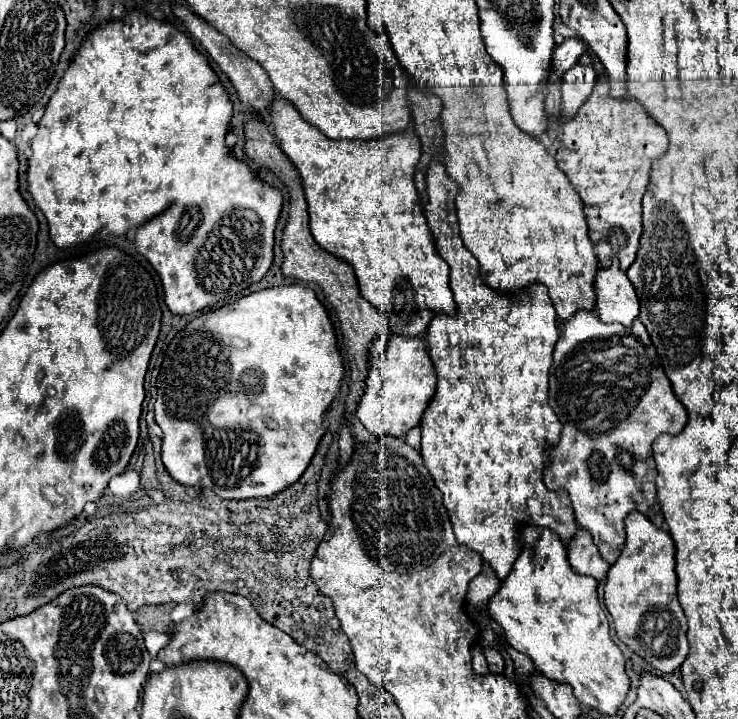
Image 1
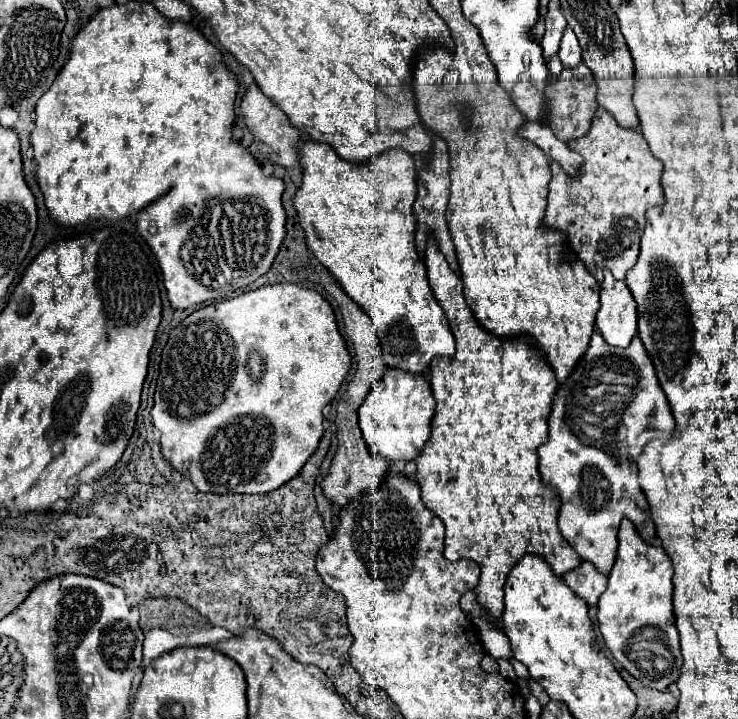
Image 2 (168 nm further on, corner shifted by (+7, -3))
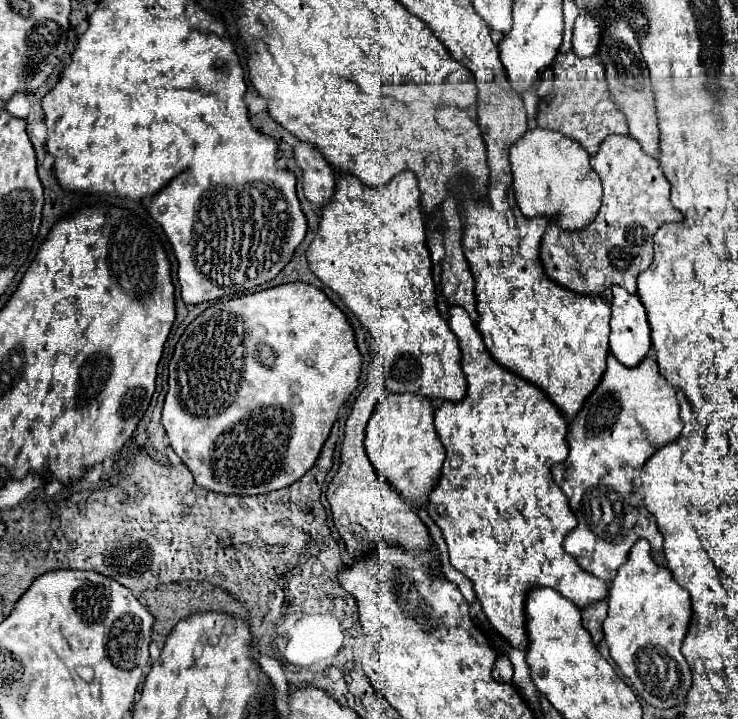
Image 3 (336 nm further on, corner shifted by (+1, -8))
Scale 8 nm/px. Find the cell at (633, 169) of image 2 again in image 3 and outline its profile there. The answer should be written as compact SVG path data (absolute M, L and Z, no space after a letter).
M608 136L598 154L592 156L592 168L604 188L596 222L582 232L564 232L552 222L542 238L540 260L546 276L562 288L596 294L610 302L612 284L636 294L638 274L652 264L652 236L662 224L680 222L684 216L670 204L670 184L658 160L646 156L630 136Z

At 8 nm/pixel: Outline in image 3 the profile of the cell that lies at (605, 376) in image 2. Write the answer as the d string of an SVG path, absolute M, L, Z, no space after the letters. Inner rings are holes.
M608 356L608 368L602 376L600 386L590 394L584 408L578 412L578 416L568 426L568 436L566 436L568 448L570 448L568 458L566 458L566 462L556 464L552 468L554 482L568 496L570 508L578 518L578 526L566 536L564 548L578 562L578 566L584 572L598 576L606 582L612 582L618 568L628 560L632 546L640 538L646 538L650 542L654 562L658 566L666 564L664 552L662 552L662 534L656 528L656 518L646 510L642 492L636 492L636 490L642 486L640 470L646 464L646 460L658 448L674 442L674 438L680 436L684 424L682 424L678 412L680 412L680 408L676 402L676 392L660 376L656 360L646 358L646 360L642 360L642 364L638 364L638 368L626 368L624 364L618 364L618 360L614 360L614 356ZM604 498L610 502L610 510L604 508Z

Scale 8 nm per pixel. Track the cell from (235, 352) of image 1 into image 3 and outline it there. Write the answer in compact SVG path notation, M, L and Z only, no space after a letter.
M290 282L274 288L266 288L254 294L246 294L242 298L230 298L216 302L214 306L206 308L196 320L188 324L184 334L180 336L174 356L170 360L170 376L168 376L168 394L164 400L162 410L162 424L166 428L166 434L170 438L172 450L180 456L180 460L190 468L194 482L206 490L222 492L222 494L240 494L240 496L252 496L252 494L264 494L272 490L280 490L290 486L292 482L300 480L316 462L332 424L338 418L340 406L348 400L348 396L356 390L358 378L362 368L362 354L354 340L354 330L346 318L346 314L332 304L332 300L316 286L306 282Z

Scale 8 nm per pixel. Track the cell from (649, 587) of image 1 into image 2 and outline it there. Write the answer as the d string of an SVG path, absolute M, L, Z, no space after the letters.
M628 519L620 523L616 563L608 575L608 587L598 599L598 623L606 647L630 675L634 675L636 679L644 681L648 687L654 687L658 691L666 691L668 685L678 679L682 655L672 613L672 561L662 547L646 543Z

